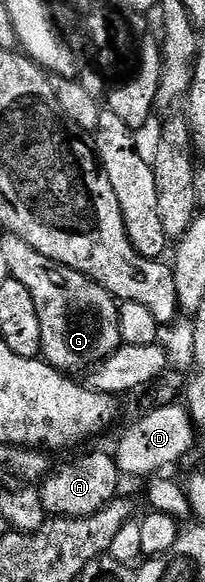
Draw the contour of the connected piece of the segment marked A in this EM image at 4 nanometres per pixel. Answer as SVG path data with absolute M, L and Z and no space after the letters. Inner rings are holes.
M86 454L83 458L74 458L66 462L62 467L51 469L50 473L40 483L40 493L43 508L47 515L55 518L87 518L96 512L100 512L109 502L119 497L118 478L120 471L111 455L107 454Z

